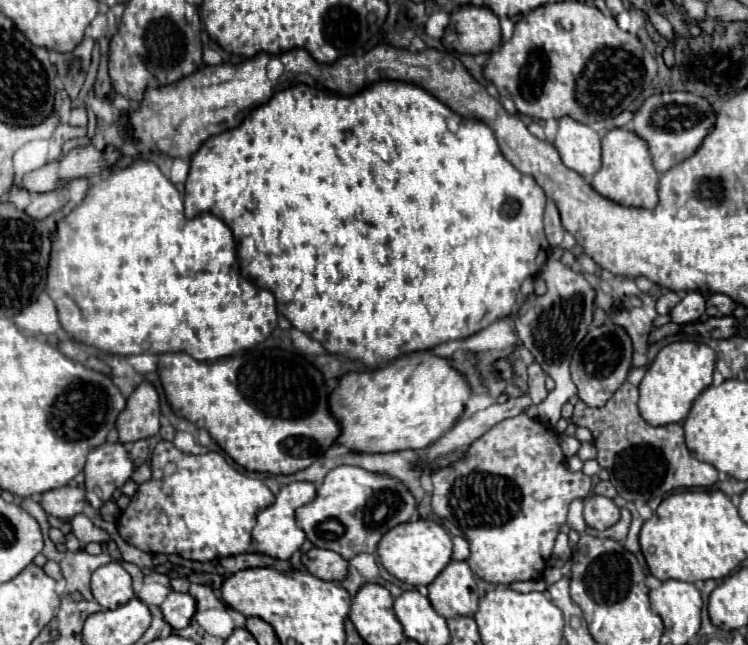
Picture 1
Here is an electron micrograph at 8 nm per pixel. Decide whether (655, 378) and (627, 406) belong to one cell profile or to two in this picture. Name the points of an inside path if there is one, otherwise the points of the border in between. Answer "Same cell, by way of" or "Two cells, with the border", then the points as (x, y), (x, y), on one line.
Two cells, with the border (638, 385), (638, 409), (647, 424), (654, 427), (663, 427), (667, 424), (682, 423)

